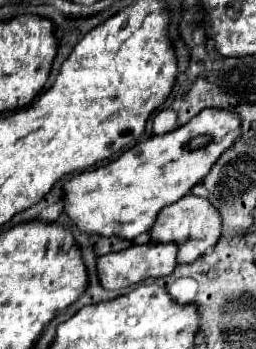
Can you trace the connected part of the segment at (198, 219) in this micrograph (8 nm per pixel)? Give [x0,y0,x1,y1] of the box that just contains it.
[151,195,223,263]

